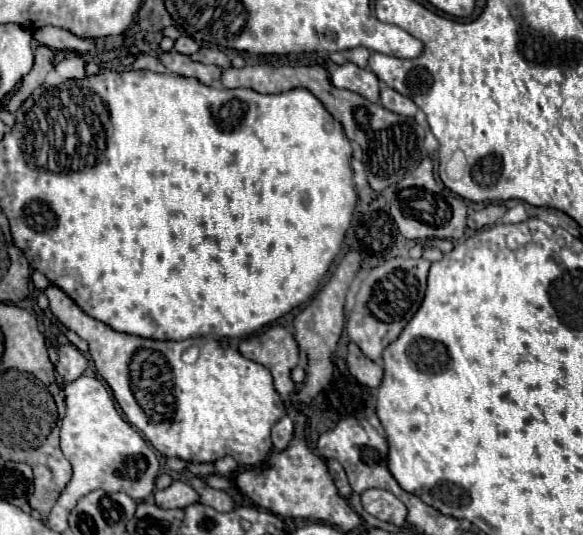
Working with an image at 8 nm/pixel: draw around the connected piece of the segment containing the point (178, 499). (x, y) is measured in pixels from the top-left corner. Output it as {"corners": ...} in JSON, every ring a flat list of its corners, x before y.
{"corners":[[181,480,173,482,165,490,155,492,155,504,161,508,185,508,189,504,195,504,197,500,199,496,195,494,195,490]]}

